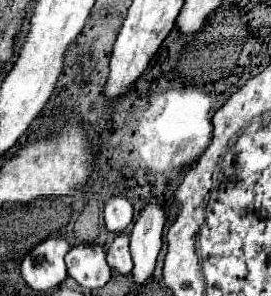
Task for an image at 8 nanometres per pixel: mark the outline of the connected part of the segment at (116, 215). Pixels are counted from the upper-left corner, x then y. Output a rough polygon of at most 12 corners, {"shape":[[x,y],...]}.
{"shape":[[110,198],[104,206],[106,230],[120,234],[134,220],[126,198]]}

